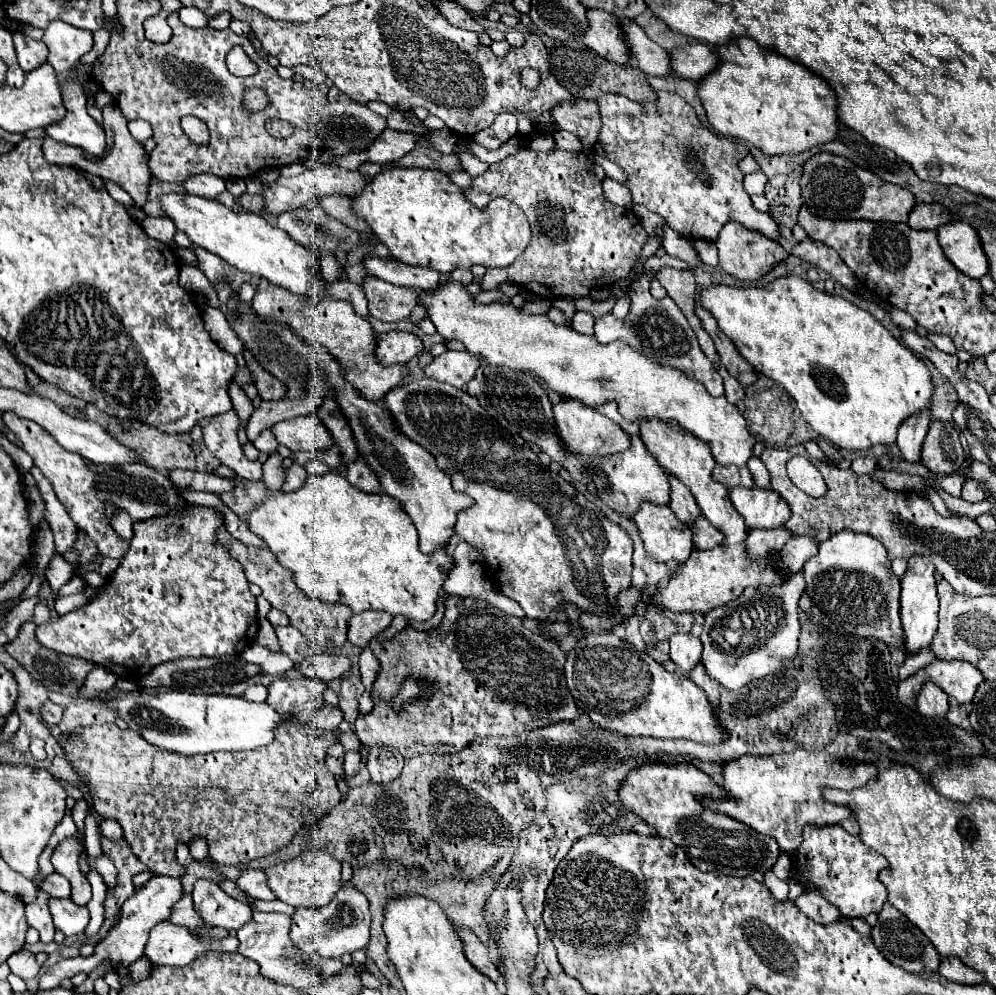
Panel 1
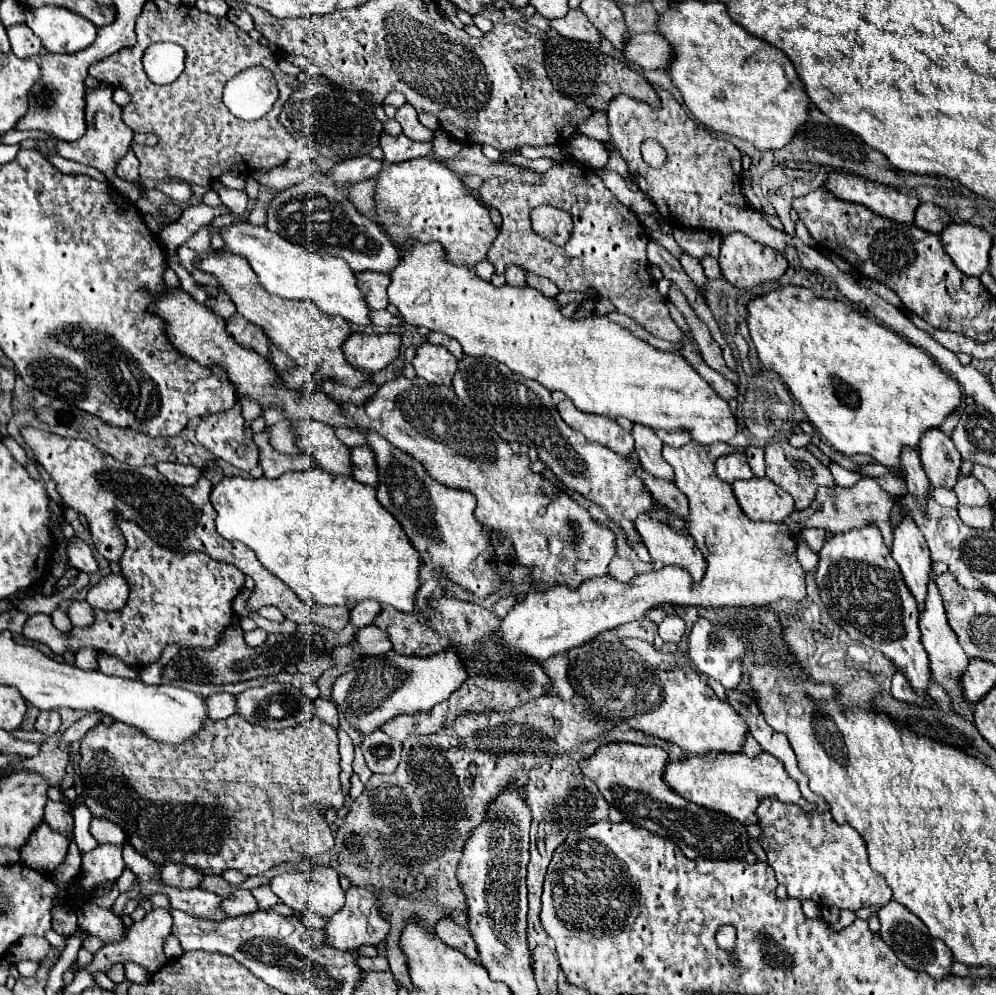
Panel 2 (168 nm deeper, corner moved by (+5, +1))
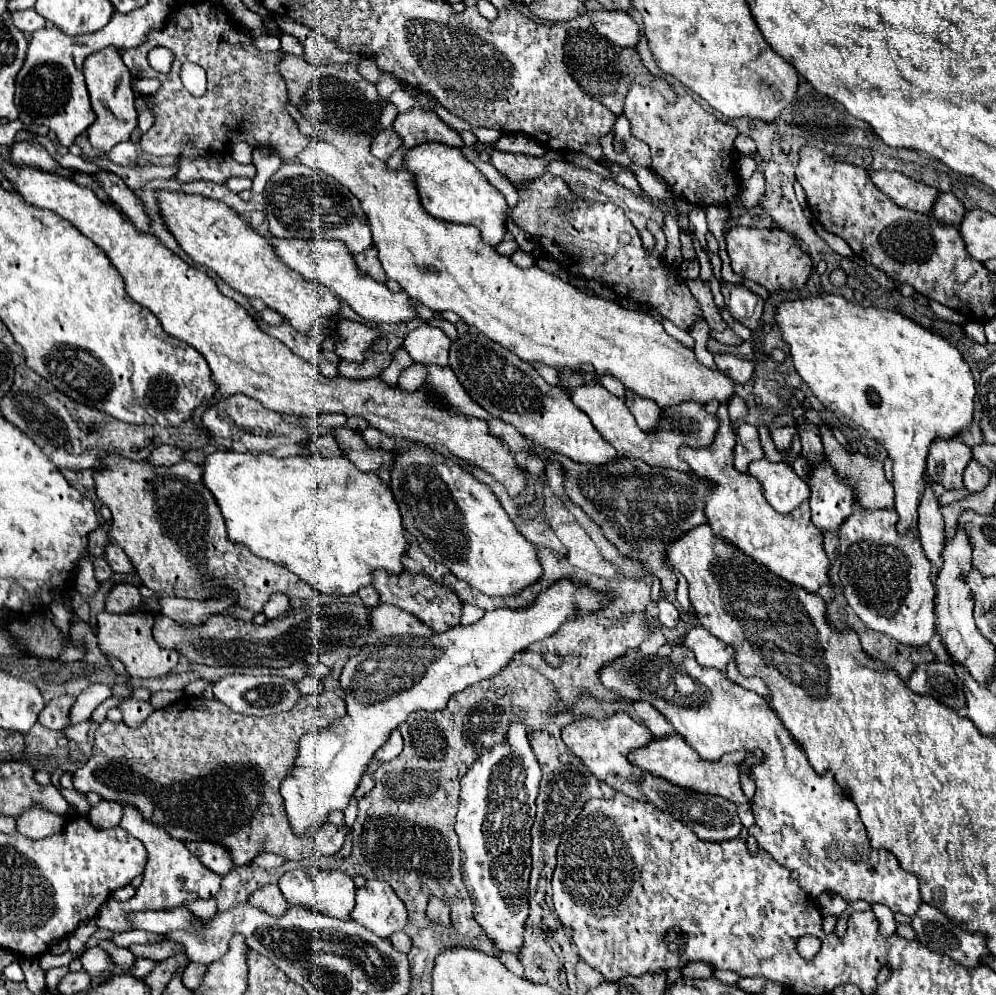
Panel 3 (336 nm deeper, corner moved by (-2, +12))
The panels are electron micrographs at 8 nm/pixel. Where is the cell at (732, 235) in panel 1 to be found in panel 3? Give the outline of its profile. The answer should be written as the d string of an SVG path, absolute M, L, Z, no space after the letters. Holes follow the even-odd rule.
M734 227L726 233L726 249L730 257L732 271L744 279L752 279L766 287L768 291L776 289L798 289L810 277L812 261L804 253L798 241L782 229L756 229L756 227Z

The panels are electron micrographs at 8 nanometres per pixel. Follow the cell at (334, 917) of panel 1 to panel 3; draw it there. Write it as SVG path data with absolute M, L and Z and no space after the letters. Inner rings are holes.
M366 881L362 889L356 889L356 907L350 913L350 919L366 927L368 931L374 931L376 935L390 937L392 933L406 927L406 907L386 881Z

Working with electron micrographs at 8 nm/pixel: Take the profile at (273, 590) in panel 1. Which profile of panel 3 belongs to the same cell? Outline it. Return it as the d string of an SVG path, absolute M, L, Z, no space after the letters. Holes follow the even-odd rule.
M110 453L100 461L92 477L98 499L112 513L110 525L112 539L118 543L118 547L122 547L122 551L126 551L126 555L134 563L134 569L138 571L142 585L146 585L154 593L170 595L170 591L176 591L178 597L204 601L214 589L214 585L218 585L224 591L238 593L238 605L248 607L256 613L262 611L272 593L284 593L288 597L290 595L310 595L310 599L316 597L316 591L304 581L300 581L294 573L286 571L286 567L270 563L268 559L258 559L256 555L250 555L246 547L238 547L238 543L230 543L230 539L226 539L222 513L218 511L214 497L210 495L210 489L202 483L200 465L192 461L182 461L172 467L156 467L148 461L130 461L126 457Z

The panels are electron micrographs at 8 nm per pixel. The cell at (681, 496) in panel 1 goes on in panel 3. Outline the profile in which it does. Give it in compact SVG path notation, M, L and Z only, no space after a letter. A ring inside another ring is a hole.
M626 391L626 405L630 409L630 413L634 415L634 419L638 421L638 425L642 427L642 431L646 433L654 433L654 429L660 423L660 409L654 401L650 399L642 399L630 391Z

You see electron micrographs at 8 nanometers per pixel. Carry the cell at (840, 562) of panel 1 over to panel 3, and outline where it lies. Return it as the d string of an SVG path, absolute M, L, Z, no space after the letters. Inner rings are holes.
M878 509L878 511L860 511L854 513L842 523L838 531L840 541L840 583L844 589L844 597L854 613L866 623L866 627L890 635L898 643L906 647L926 647L934 637L934 585L932 585L932 565L926 559L920 541L914 535L900 537L896 533L898 515L894 509Z

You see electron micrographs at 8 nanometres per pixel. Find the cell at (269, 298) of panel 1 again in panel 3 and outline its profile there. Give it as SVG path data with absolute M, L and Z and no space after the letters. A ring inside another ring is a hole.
M162 191L158 193L158 201L168 229L174 233L176 241L192 257L192 261L216 271L232 289L240 291L244 297L262 299L270 309L292 323L296 331L308 335L316 321L324 321L326 337L336 337L336 317L340 315L338 297L328 287L322 287L320 283L314 283L284 267L268 245L268 239L244 223L238 213L220 201L212 201L200 195Z

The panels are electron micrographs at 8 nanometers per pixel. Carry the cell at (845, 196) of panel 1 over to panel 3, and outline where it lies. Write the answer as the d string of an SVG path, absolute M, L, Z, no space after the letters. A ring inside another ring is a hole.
M870 171L870 179L876 183L882 193L886 193L898 207L918 211L918 213L930 213L938 189L928 187L924 183L918 183L902 173L890 173L890 171Z

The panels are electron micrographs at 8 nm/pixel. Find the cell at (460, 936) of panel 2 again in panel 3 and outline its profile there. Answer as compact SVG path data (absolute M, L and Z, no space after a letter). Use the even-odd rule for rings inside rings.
M430 899L430 903L428 903L428 917L432 921L440 921L440 923L446 923L446 925L452 927L452 919L450 919L448 905L440 903L438 899Z

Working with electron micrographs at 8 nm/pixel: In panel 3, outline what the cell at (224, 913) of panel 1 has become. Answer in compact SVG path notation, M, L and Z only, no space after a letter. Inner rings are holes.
M124 805L124 817L122 817L122 829L126 829L130 835L134 835L136 839L140 839L140 843L146 847L148 851L148 861L146 861L146 869L144 869L144 881L142 885L136 889L136 895L124 903L116 903L114 899L108 899L98 915L94 917L98 927L110 929L110 931L128 931L126 927L130 927L124 919L126 911L144 911L144 909L172 909L176 905L182 905L184 901L202 897L214 897L220 889L220 877L212 871L208 871L206 867L200 865L198 859L194 859L194 855L186 849L186 845L178 839L172 839L164 829L154 827L152 823L148 823L146 819L142 819L142 815Z

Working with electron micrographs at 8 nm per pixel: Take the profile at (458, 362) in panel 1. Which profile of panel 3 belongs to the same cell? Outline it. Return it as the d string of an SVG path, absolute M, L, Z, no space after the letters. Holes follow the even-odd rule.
M422 325L422 327L414 329L406 337L404 349L418 363L446 367L448 365L450 343L452 341L446 337L446 333L442 329L430 327L430 325Z

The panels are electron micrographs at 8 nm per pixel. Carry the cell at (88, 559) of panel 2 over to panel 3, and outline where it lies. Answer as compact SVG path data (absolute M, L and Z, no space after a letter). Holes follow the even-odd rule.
M110 543L106 547L104 559L112 567L112 571L116 571L116 573L134 573L134 567L132 567L130 559L126 557L124 551L120 551L120 547L116 543Z

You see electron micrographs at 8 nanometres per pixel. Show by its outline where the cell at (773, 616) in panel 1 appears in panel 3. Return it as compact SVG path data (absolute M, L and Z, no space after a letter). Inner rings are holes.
M696 625L688 631L684 645L694 651L696 659L704 667L714 667L718 671L726 671L726 665L734 661L734 651L710 635L702 625Z

